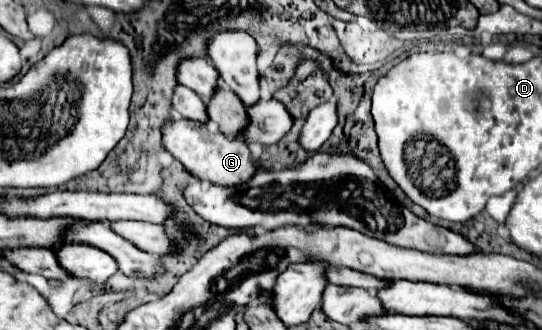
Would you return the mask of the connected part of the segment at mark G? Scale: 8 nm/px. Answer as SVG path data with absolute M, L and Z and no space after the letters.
M186 119L180 121L168 121L162 127L162 143L164 147L176 157L188 173L192 173L198 179L210 181L220 187L238 187L246 181L250 181L256 171L260 171L258 163L252 157L252 151L248 149L246 143L240 139L230 139L218 131L216 125L212 123L192 123Z

